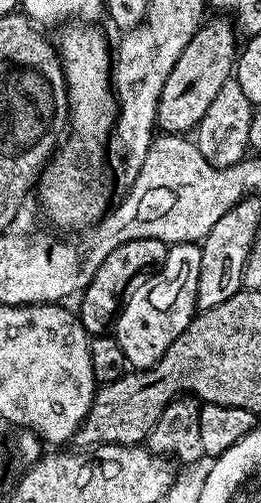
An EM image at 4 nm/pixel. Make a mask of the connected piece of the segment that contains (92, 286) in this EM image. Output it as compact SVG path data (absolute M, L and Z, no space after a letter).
M140 238L136 241L125 242L109 254L105 262L98 267L87 288L83 289L78 297L80 300L77 315L83 324L83 329L87 331L88 337L104 335L114 325L129 289L140 278L158 272L159 267L165 262L168 247L168 244L157 241L155 238Z

